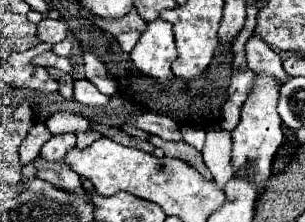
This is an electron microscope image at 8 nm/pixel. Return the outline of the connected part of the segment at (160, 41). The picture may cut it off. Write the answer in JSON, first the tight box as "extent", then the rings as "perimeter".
{"extent":[130,18,176,80],"perimeter":[[[162,18],[148,22],[138,44],[130,52],[130,58],[142,74],[160,80],[170,78],[170,64],[176,60],[172,26]]]}

